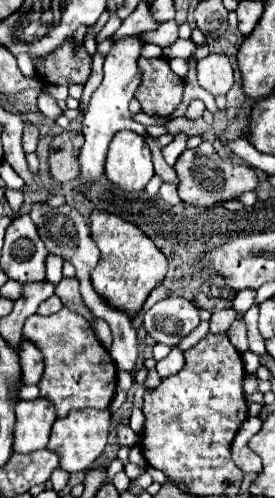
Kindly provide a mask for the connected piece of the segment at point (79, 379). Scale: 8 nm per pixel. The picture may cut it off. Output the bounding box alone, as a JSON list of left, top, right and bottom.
[22,307,116,417]

